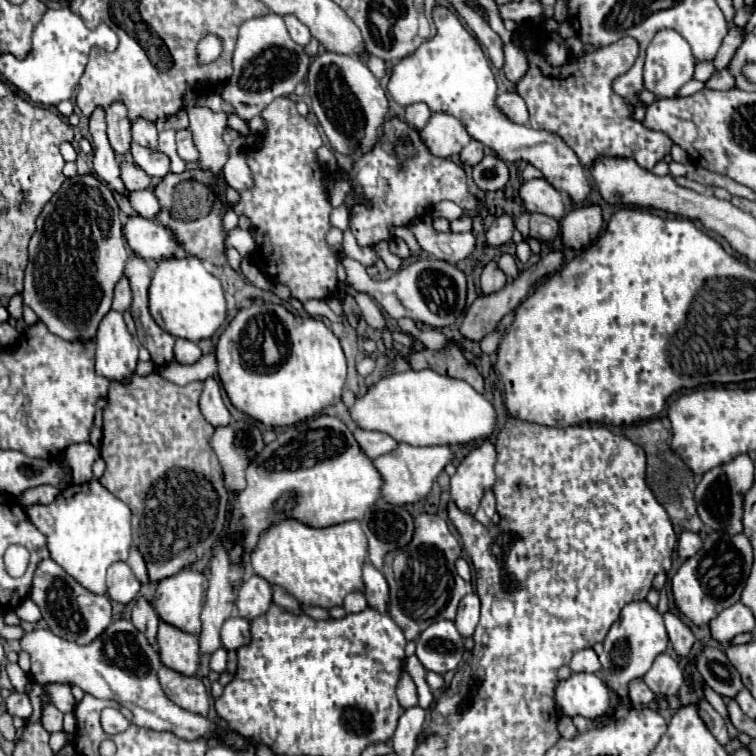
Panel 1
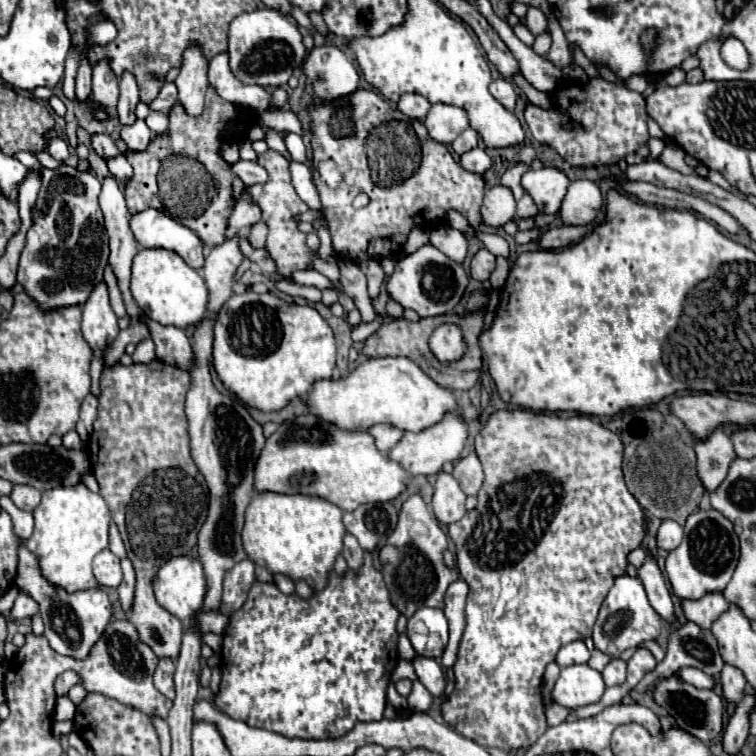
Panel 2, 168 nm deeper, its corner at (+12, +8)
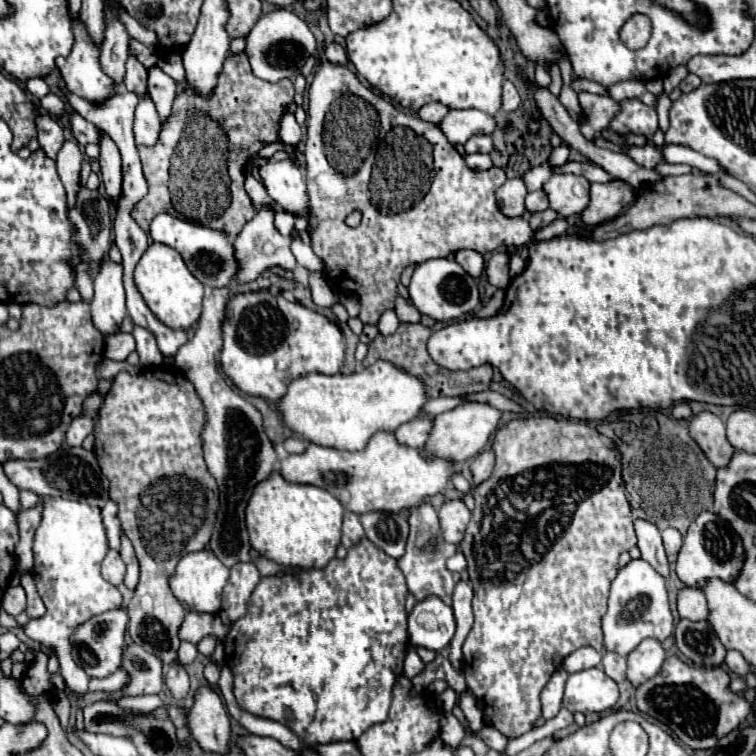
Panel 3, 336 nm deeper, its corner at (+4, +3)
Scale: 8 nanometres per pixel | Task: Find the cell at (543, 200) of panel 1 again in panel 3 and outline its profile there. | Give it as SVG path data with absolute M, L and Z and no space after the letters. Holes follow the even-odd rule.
M552 175L544 185L544 191L548 193L550 207L560 217L582 213L590 201L590 183L582 175Z

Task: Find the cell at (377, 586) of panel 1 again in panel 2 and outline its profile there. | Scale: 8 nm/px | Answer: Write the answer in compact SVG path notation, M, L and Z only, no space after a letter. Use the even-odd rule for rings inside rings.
M352 534L344 536L344 552L342 552L342 556L346 558L348 568L352 572L358 572L358 568L364 564L364 550L360 548L358 540Z

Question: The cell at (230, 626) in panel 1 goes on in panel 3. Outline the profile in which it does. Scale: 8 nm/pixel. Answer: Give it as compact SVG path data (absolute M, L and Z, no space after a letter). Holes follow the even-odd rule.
M188 611L180 625L178 637L182 641L190 641L196 645L206 635L216 635L222 641L226 637L226 633L228 633L228 625L224 625L216 613L212 615L212 613Z

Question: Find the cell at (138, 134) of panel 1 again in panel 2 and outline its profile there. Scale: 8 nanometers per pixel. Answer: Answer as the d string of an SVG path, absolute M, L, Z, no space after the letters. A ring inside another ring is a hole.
M122 74L120 80L120 98L118 98L118 118L120 118L120 124L134 124L136 122L136 104L140 102L138 98L138 84L134 80L132 74Z

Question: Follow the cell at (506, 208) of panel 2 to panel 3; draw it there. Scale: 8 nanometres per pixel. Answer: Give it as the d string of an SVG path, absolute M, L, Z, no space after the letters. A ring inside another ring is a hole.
M514 177L508 179L498 191L496 191L496 199L498 199L498 207L506 217L520 217L524 215L526 207L524 207L524 197L526 197L528 189L522 177Z

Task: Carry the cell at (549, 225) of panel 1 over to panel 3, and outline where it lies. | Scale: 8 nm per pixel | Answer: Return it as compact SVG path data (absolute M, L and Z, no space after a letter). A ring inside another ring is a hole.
M538 189L538 191L530 191L528 197L526 197L526 209L528 209L530 213L548 209L548 195L546 195L542 189Z

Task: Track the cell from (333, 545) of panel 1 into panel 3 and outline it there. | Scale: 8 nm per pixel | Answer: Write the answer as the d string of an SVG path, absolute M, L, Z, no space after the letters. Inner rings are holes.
M280 471L272 475L252 491L252 501L246 509L246 525L252 547L284 567L314 569L326 567L336 555L336 547L342 535L342 503L326 489L314 485L300 485L286 481Z

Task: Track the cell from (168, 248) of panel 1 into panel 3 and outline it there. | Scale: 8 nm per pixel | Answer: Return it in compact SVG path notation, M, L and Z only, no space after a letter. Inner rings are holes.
M160 213L160 215L154 217L154 221L150 225L150 235L152 235L154 241L170 245L172 249L176 249L182 255L190 273L202 285L216 289L216 287L228 287L228 285L234 283L236 273L238 273L238 261L234 257L234 249L228 241L226 233L220 233L220 231L204 227L204 225L196 225L196 223L190 223L190 221L182 221L178 217L168 215L168 213Z

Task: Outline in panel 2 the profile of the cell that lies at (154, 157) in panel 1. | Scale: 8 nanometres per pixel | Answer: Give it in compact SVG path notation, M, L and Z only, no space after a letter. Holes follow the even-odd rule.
M136 120L132 126L122 126L120 136L126 142L128 150L144 152L144 148L148 148L148 144L150 144L152 132L150 132L150 128L146 126L144 120Z

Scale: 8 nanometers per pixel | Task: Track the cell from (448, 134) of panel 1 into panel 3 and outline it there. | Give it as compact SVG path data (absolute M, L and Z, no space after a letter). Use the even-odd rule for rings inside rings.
M452 109L444 121L440 123L440 129L448 137L452 145L466 143L472 135L492 135L496 127L496 119L488 113L482 113L478 109Z

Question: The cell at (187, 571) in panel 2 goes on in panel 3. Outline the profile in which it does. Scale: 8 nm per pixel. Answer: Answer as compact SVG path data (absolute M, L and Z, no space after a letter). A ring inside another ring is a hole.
M202 549L196 553L188 553L178 561L176 571L170 577L170 589L188 611L218 613L220 597L222 597L222 589L228 581L228 573L230 573L230 569L210 549Z

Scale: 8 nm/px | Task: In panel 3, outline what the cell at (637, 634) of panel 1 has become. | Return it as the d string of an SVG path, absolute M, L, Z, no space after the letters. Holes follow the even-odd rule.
M630 559L630 563L618 571L616 579L612 581L608 611L602 619L602 629L604 629L604 647L608 651L616 651L618 655L628 655L646 637L664 641L672 633L674 625L668 605L666 579L660 577L660 573L656 573L656 569L648 565L648 561Z

